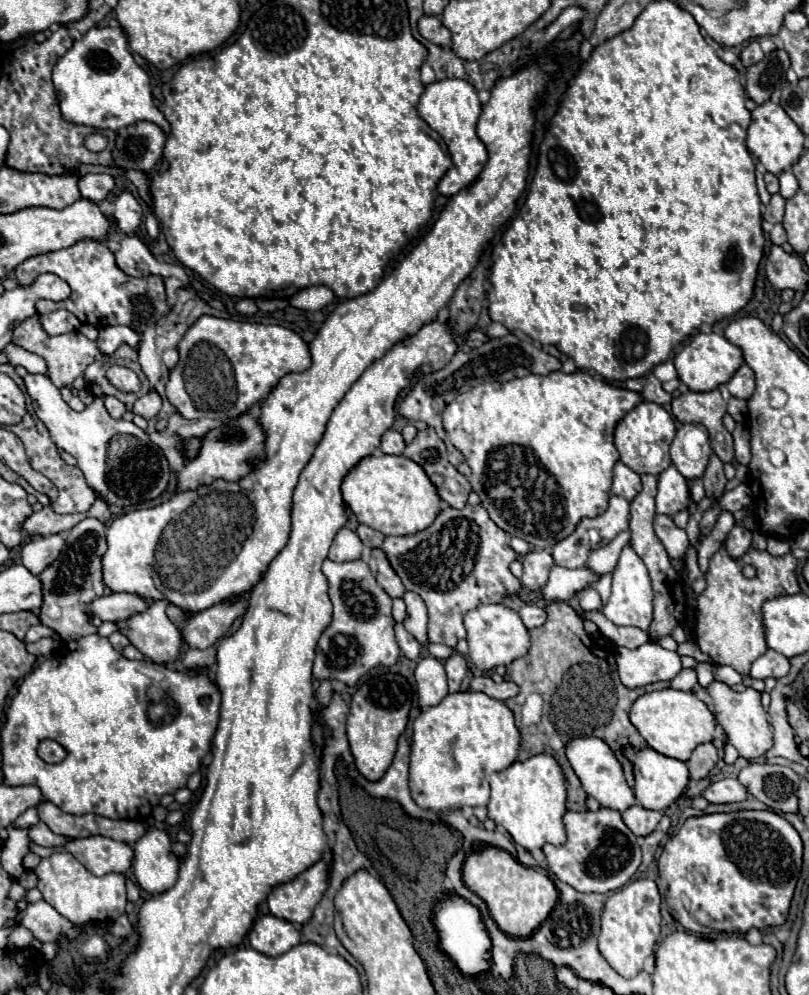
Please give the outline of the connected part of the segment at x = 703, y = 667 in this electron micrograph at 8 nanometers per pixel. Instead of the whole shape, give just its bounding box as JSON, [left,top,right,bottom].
[695,662,713,688]

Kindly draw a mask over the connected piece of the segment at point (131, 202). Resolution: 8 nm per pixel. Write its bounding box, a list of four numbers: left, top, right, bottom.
[113,192,143,234]

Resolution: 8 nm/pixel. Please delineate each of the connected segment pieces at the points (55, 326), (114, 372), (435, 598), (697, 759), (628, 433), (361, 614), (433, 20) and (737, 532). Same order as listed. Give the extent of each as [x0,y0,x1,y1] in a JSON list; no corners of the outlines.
[[41,310,81,336],[107,366,141,392],[381,502,523,648],[687,742,719,780],[613,400,675,476],[313,560,399,686],[419,16,451,46],[723,526,751,560]]

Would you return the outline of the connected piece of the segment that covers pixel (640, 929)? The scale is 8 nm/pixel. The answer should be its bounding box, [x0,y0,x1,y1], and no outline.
[599,878,661,978]

